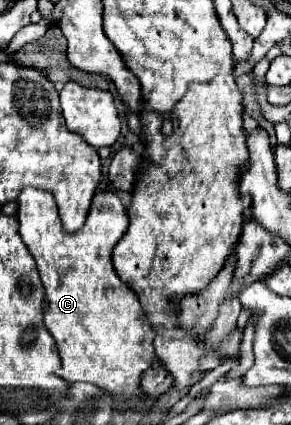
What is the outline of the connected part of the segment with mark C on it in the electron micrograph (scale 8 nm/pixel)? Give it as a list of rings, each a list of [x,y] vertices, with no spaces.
[[[23,188],[17,198],[17,220],[19,220],[19,234],[37,262],[43,288],[47,288],[43,304],[43,324],[55,338],[61,356],[61,368],[57,370],[57,374],[69,384],[71,382],[99,384],[99,388],[115,396],[117,404],[125,400],[143,402],[143,396],[139,396],[139,372],[143,372],[143,368],[147,368],[153,360],[155,330],[151,328],[143,312],[139,298],[125,282],[119,280],[111,262],[111,252],[129,226],[129,216],[121,198],[109,188],[97,190],[83,228],[79,232],[69,234],[61,226],[57,204],[51,192],[37,188]]]

